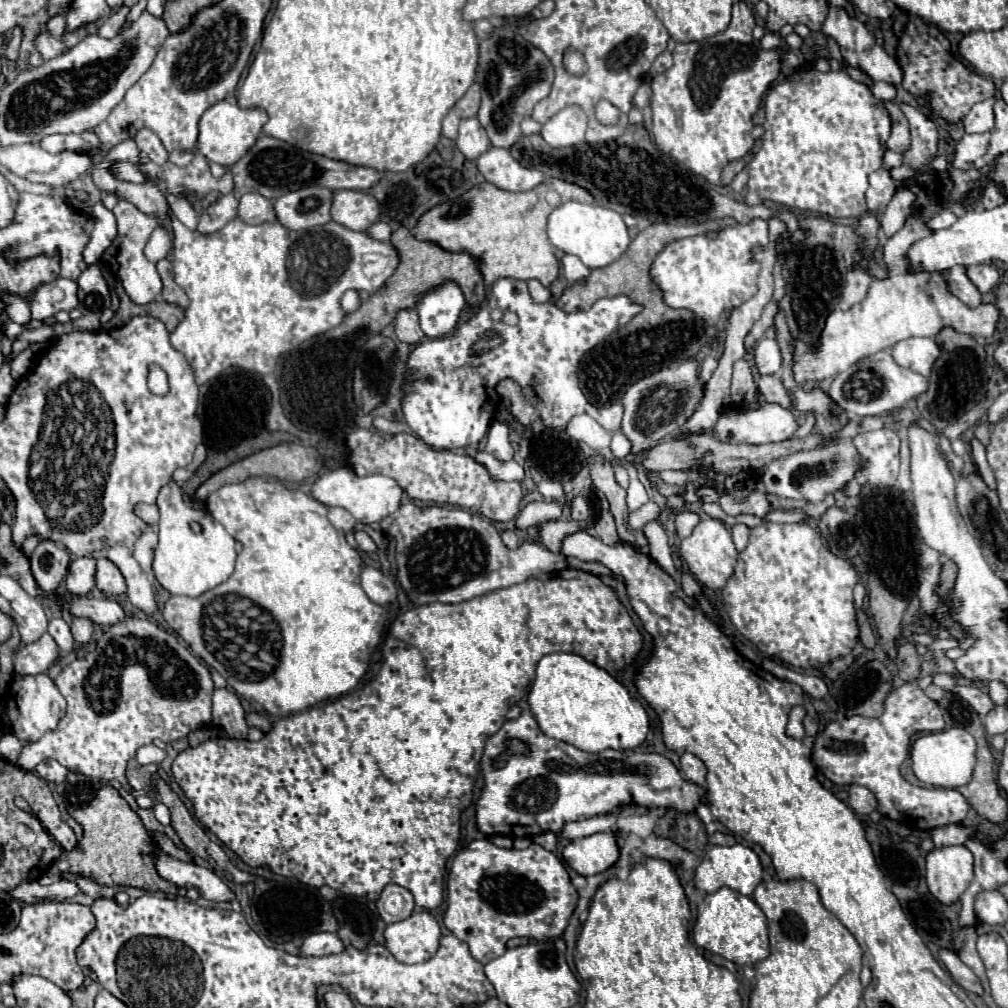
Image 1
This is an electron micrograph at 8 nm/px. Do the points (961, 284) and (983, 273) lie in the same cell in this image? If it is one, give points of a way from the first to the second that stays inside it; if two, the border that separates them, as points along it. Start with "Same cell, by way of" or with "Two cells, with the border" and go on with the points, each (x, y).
Two cells, with the border (967, 267), (970, 280), (983, 294)

